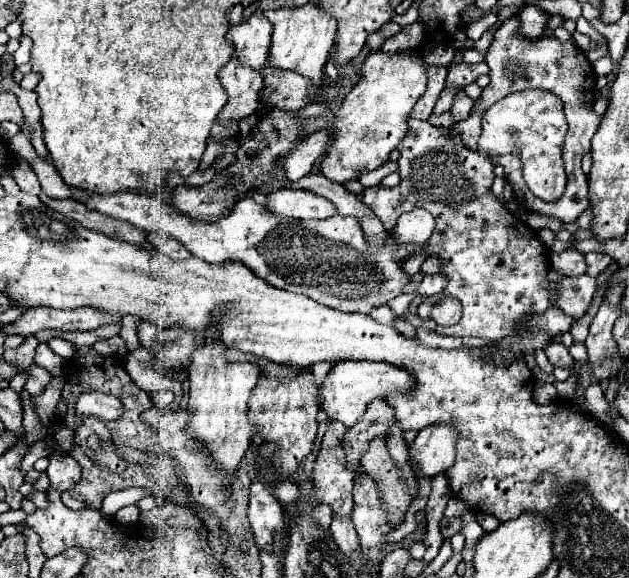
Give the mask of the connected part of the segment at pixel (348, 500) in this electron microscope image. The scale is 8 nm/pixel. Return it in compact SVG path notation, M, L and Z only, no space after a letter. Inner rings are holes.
M331 422L327 426L323 442L321 442L321 450L319 450L319 454L315 458L315 466L313 466L313 486L317 490L319 502L329 504L333 508L333 512L337 512L341 516L351 514L351 508L353 508L351 490L353 490L353 480L357 476L355 470L349 466L349 462L343 454L343 448L341 448L341 438L345 432L347 432L347 428L341 422Z

